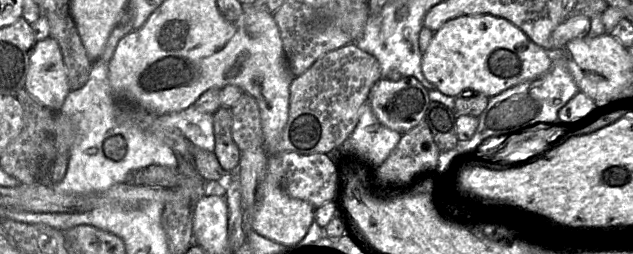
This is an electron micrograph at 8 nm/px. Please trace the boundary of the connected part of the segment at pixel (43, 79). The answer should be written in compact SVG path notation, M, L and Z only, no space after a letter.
M47 37L36 43L25 88L43 106L61 110L70 88L62 52L54 38Z

